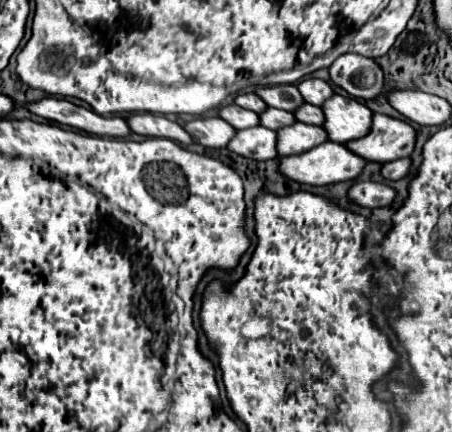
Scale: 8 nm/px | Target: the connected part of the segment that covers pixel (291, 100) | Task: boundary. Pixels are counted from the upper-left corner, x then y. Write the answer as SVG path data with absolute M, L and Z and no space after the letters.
M282 84L282 86L266 86L266 88L258 88L256 94L274 108L282 108L288 112L294 112L294 108L298 108L300 104L304 104L304 98L298 90L296 84Z

